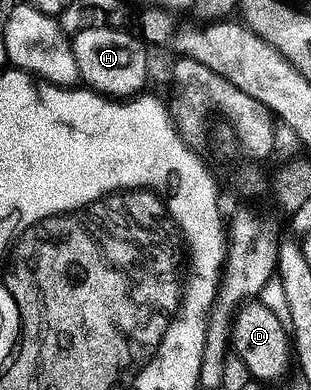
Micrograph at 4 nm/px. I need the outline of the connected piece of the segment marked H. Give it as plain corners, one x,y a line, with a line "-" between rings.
92,28
72,37
73,53
81,75
80,83
86,89
122,102
128,102
146,91
150,49
140,35
132,36
131,33
120,28

